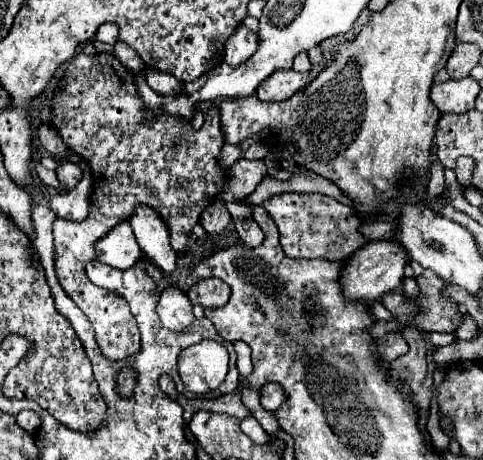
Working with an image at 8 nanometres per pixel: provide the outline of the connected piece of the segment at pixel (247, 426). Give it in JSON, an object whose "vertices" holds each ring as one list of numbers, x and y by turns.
{"vertices":[[254,416,242,420,242,430,256,442,256,444,270,444,270,436,266,434,266,430,258,424,258,420]]}

